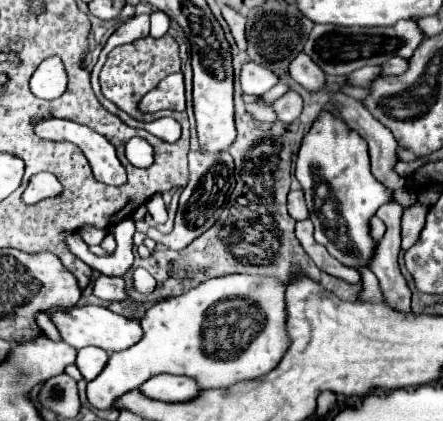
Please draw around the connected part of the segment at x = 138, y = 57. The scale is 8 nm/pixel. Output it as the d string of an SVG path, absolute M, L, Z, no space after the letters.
M166 34L158 40L148 36L148 38L136 40L132 44L124 44L124 46L114 48L108 54L108 60L102 68L102 78L100 78L102 94L108 100L112 100L120 110L124 110L126 114L130 114L132 118L136 118L140 122L154 122L158 118L170 116L168 112L142 114L142 112L138 112L138 102L146 92L156 88L160 84L160 80L164 80L166 76L170 76L174 72L180 72L180 56L172 56L172 54L178 54L178 44L170 34Z

